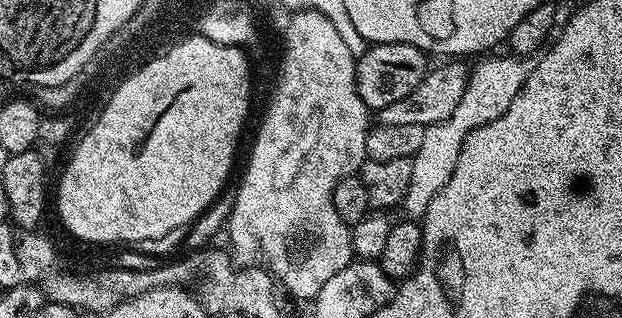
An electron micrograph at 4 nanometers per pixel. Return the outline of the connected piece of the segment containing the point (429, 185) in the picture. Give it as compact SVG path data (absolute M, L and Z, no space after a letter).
M490 57L479 58L479 63L469 68L464 97L460 97L456 113L448 117L448 121L438 124L442 131L438 131L438 135L424 133L424 145L420 145L413 157L412 181L408 185L408 193L404 200L404 208L406 207L407 213L410 214L407 216L420 217L425 213L432 197L436 197L436 193L444 189L448 177L452 177L466 134L504 114L508 105L512 105L512 101L520 93L522 83L529 77L535 65L535 60L530 57L486 58Z

